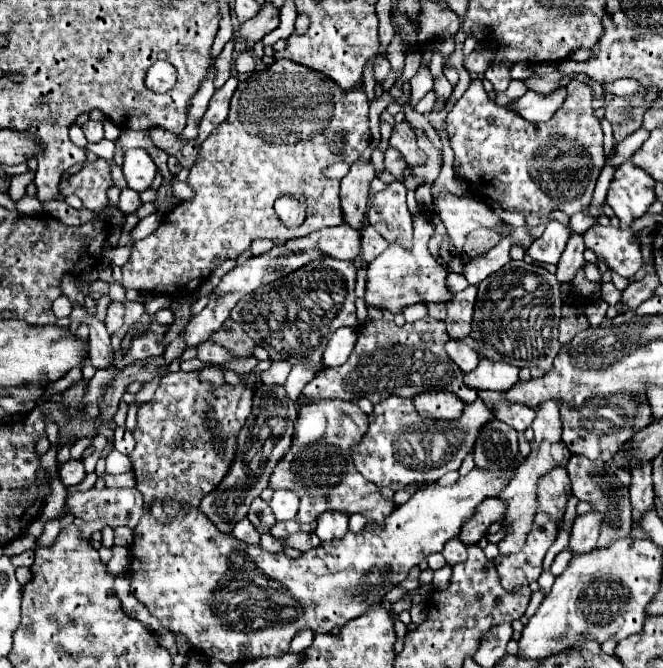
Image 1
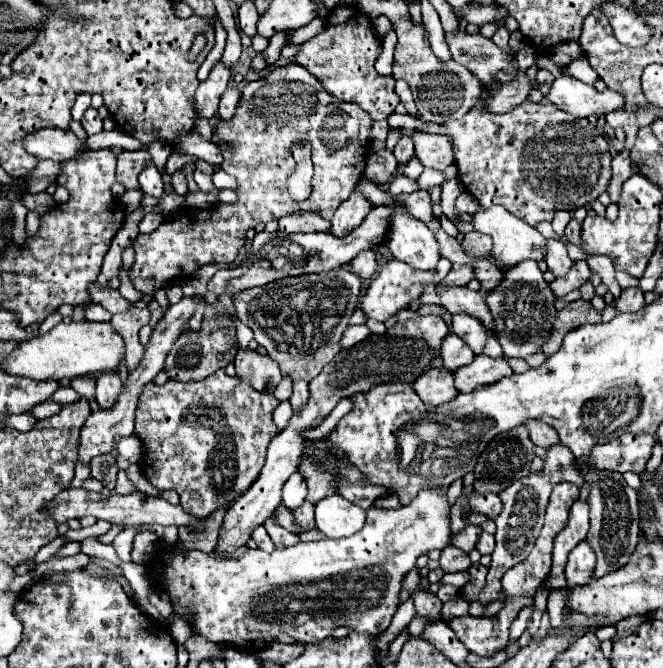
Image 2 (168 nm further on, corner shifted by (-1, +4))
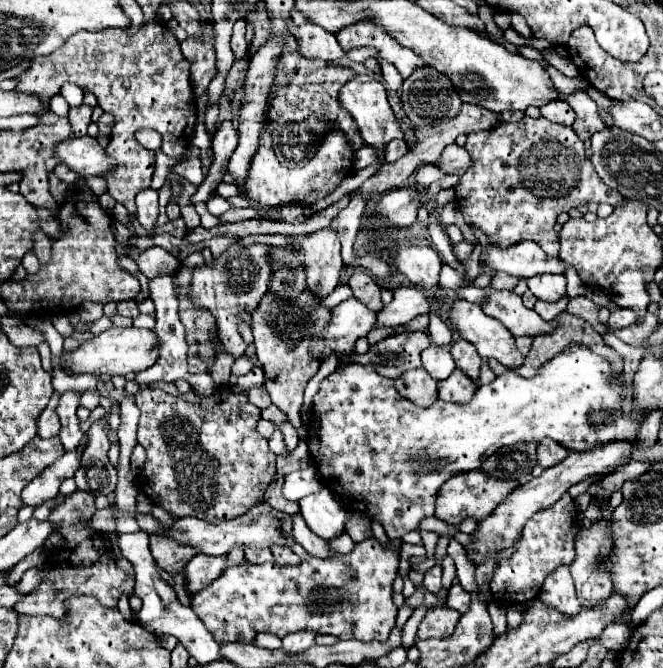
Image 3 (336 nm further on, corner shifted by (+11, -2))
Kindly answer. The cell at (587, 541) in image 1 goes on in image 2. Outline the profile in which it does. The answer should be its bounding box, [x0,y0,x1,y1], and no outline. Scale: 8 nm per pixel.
[566,541,596,585]

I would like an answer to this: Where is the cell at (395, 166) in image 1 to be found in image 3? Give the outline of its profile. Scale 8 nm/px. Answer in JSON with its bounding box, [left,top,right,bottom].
[384,139,408,163]

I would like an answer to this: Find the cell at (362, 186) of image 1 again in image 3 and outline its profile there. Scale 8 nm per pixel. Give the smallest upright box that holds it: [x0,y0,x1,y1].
[284,227,342,297]

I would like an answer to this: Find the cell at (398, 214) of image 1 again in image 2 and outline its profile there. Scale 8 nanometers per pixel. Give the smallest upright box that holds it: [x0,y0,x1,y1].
[386,207,442,271]

